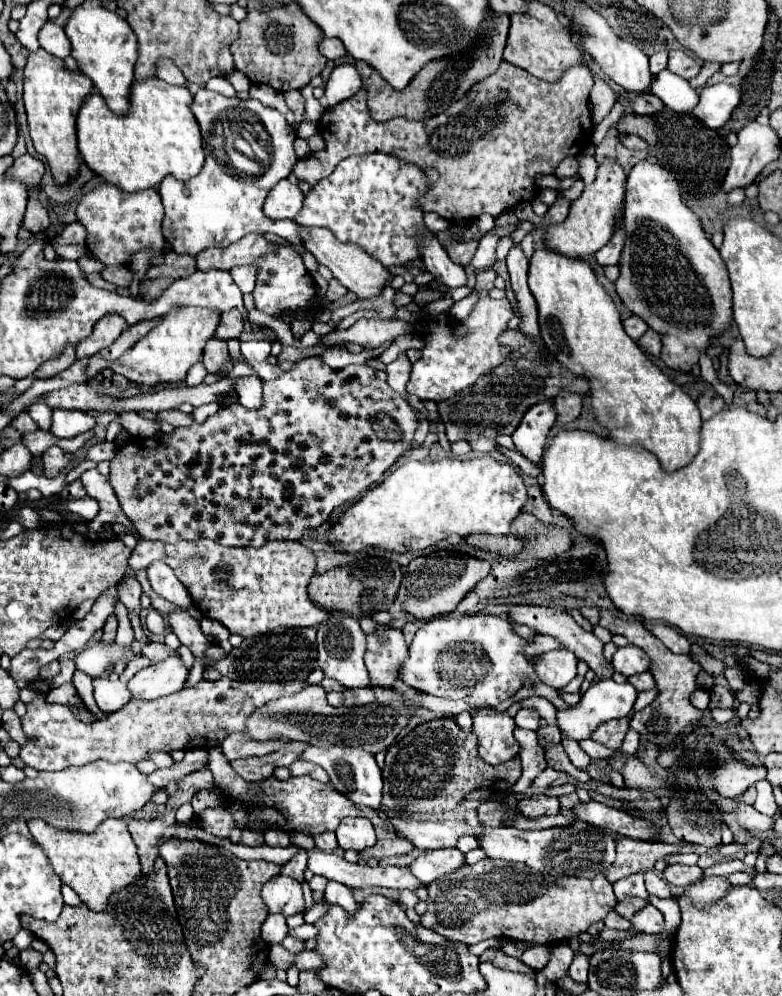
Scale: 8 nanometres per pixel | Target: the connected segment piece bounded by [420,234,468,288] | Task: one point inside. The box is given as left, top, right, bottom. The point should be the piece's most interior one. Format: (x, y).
(437, 262)

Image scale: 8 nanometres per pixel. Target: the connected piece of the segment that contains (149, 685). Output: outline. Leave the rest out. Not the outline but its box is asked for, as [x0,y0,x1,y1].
[128,658,188,700]

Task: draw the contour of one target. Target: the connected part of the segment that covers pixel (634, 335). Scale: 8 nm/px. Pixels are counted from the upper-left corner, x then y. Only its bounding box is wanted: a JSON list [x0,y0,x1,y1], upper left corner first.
[622,316,648,340]

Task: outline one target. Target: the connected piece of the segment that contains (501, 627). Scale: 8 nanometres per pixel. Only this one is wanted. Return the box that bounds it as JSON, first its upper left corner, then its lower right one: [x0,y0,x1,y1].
[400,616,538,706]

